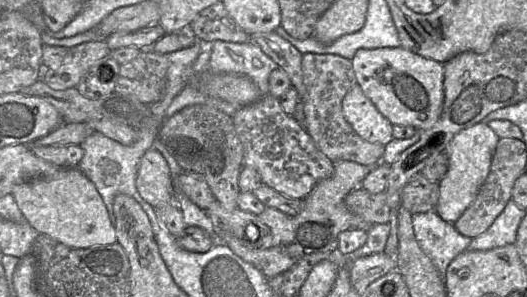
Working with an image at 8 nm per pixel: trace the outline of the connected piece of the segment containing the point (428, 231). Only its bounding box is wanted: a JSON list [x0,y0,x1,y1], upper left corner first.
[412,211,471,277]

